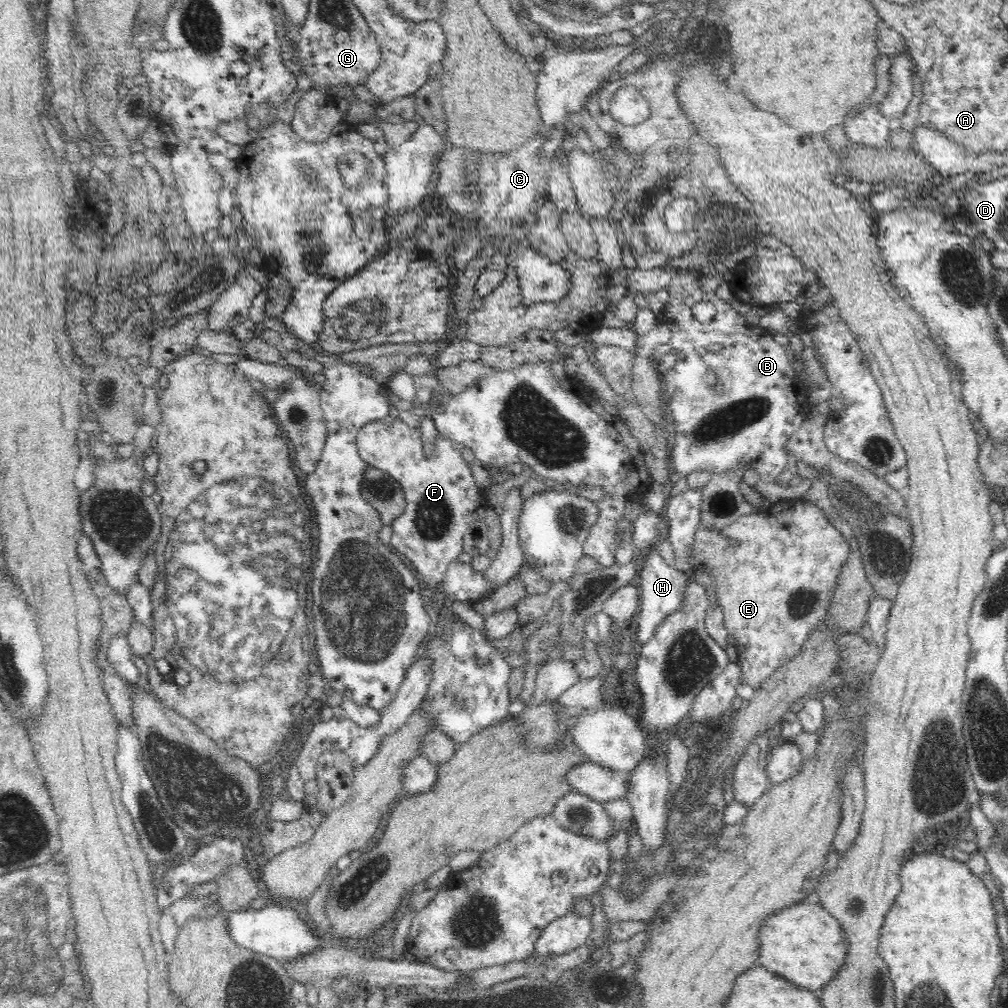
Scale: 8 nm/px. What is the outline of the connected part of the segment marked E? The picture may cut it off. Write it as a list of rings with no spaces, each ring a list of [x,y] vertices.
[[[801,499],[794,500],[780,500],[772,502],[767,509],[754,514],[746,514],[738,518],[731,526],[720,529],[720,533],[728,539],[739,542],[738,546],[734,548],[734,552],[722,552],[722,550],[714,550],[712,548],[712,532],[700,526],[695,538],[694,548],[692,548],[692,565],[694,565],[694,573],[696,571],[708,571],[710,576],[713,576],[714,583],[716,583],[716,597],[718,598],[717,604],[723,612],[723,624],[727,628],[727,634],[736,638],[734,646],[739,652],[738,665],[742,669],[740,676],[740,683],[748,684],[754,690],[758,690],[761,684],[772,674],[778,671],[778,668],[789,664],[798,654],[802,654],[802,645],[808,640],[809,634],[814,629],[823,629],[825,627],[825,618],[829,611],[834,590],[838,586],[838,577],[840,576],[846,560],[850,554],[850,546],[845,541],[844,536],[838,531],[831,522],[826,518],[825,514],[812,502],[804,501]]]

